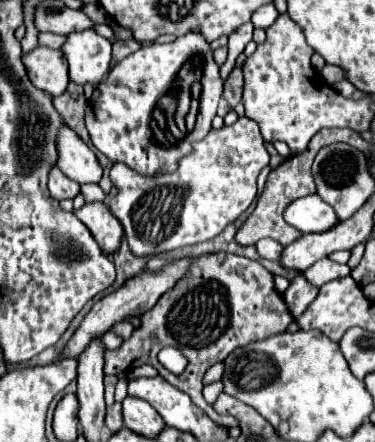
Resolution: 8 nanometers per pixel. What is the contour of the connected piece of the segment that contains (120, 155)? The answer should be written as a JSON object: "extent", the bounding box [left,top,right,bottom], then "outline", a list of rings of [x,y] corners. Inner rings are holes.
{"extent":[86,32,220,176],"outline":[[[188,32],[170,44],[152,44],[148,48],[140,48],[118,62],[110,70],[104,84],[94,88],[94,94],[86,106],[86,126],[92,144],[112,162],[124,162],[132,170],[152,176],[158,170],[174,170],[178,160],[190,154],[192,144],[210,132],[220,96],[220,68],[214,64],[210,44],[204,40],[204,36]],[[190,60],[200,60],[202,66],[200,110],[192,130],[188,130],[184,124],[186,110],[180,112],[178,102],[172,102],[172,84],[180,68]]]}

